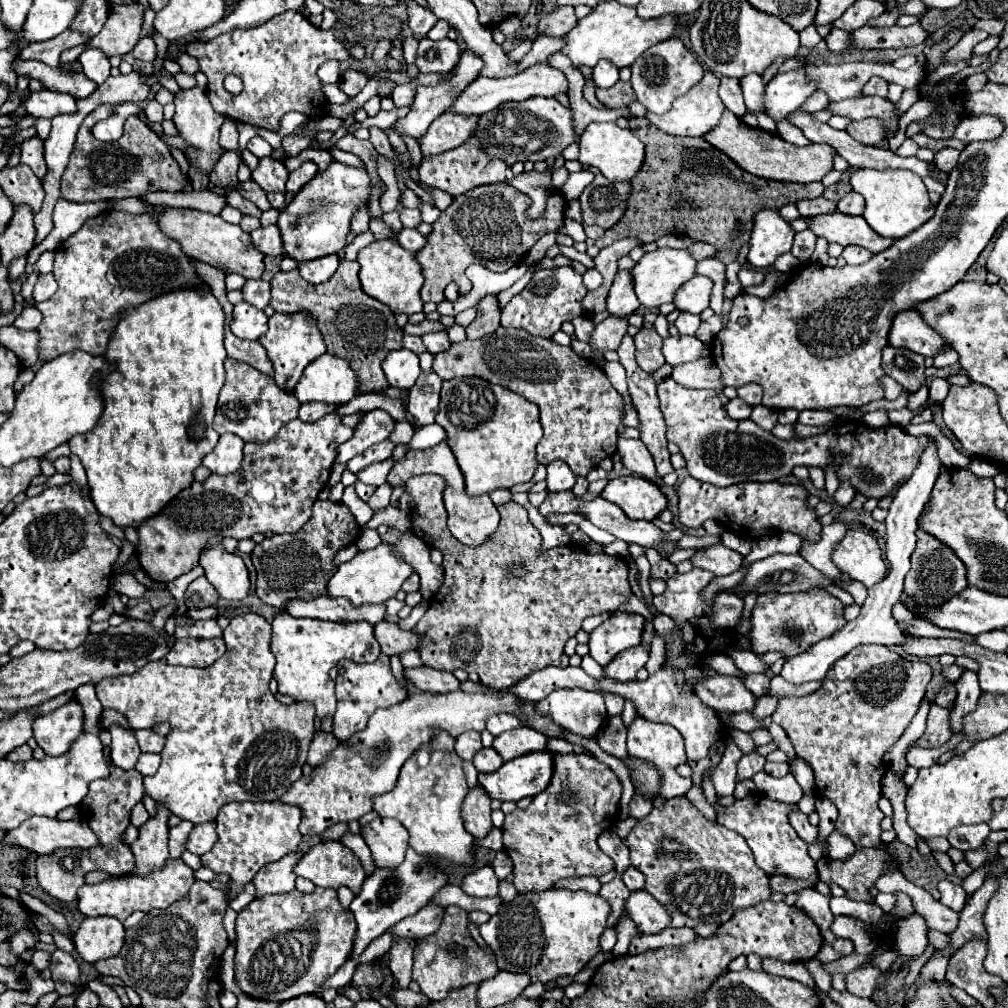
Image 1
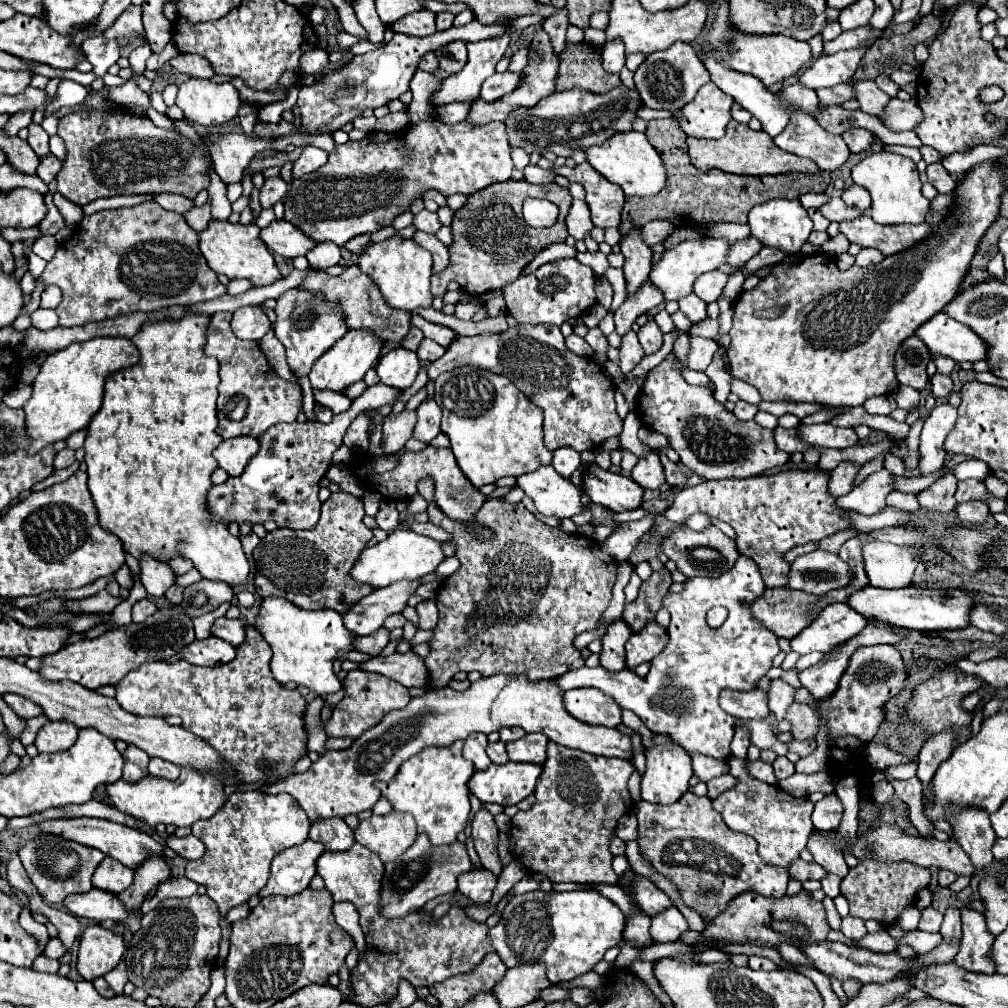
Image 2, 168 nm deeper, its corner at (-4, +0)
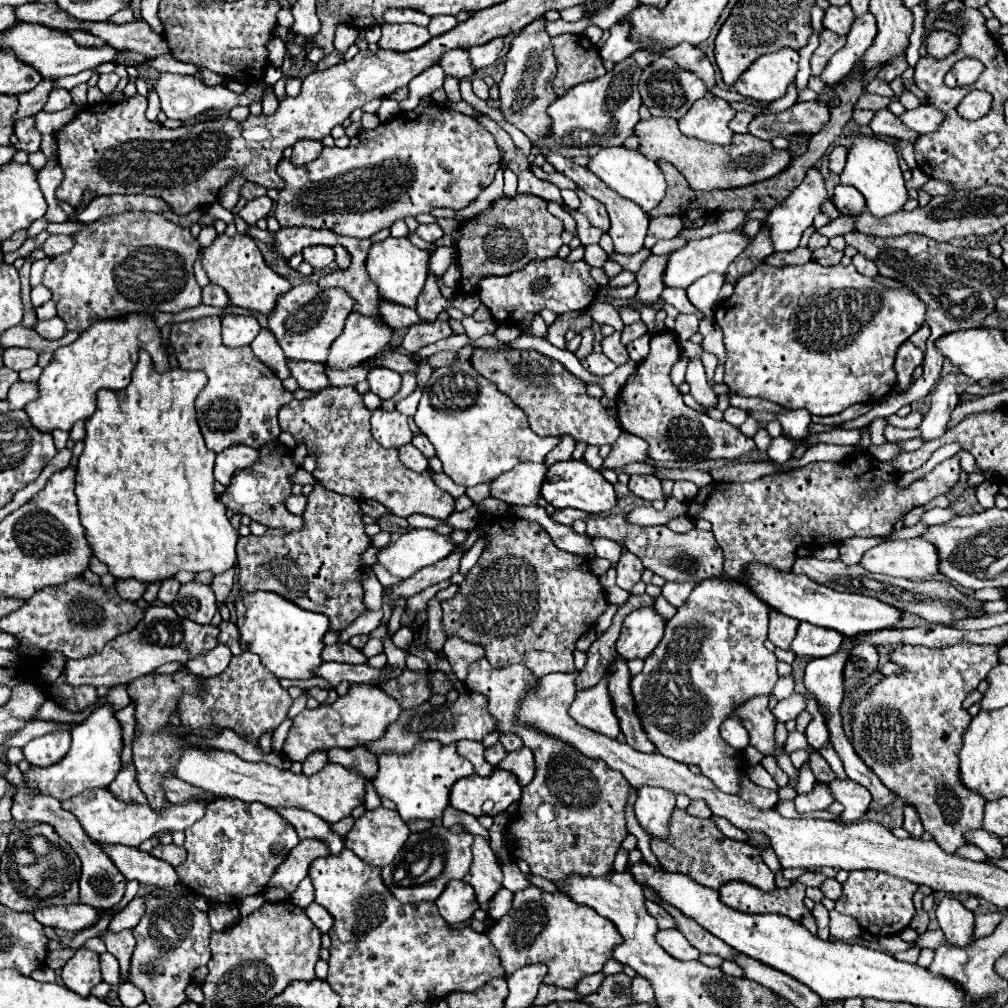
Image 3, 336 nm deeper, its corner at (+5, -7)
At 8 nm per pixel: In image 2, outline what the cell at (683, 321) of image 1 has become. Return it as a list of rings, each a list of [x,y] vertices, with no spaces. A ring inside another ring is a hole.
[[[693,292],[687,294],[687,296],[683,296],[683,298],[679,300],[679,310],[681,310],[693,324],[695,324],[695,322],[701,322],[703,318],[707,318],[705,308],[707,308],[707,304],[705,304],[701,298],[697,298]]]

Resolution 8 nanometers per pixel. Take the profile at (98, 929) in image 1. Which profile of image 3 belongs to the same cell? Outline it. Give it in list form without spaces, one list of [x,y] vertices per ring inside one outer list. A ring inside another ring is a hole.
[[[80,947],[66,961],[66,965],[62,969],[62,981],[70,991],[86,997],[90,993],[90,989],[102,981],[100,955],[96,951]]]

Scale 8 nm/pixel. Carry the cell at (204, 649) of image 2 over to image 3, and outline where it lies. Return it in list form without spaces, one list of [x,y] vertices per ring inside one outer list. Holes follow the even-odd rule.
[[[216,645],[212,651],[208,651],[208,655],[200,655],[200,659],[190,659],[186,663],[186,669],[194,671],[194,675],[198,677],[214,677],[228,667],[230,657],[232,653],[226,645]]]

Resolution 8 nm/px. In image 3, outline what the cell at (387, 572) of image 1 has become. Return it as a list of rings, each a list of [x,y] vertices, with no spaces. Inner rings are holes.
[[[412,529],[400,535],[394,543],[378,551],[378,563],[394,577],[408,579],[422,567],[434,565],[454,551],[448,537],[432,529]]]

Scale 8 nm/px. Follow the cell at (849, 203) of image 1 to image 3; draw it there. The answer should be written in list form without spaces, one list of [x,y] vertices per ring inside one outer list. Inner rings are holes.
[[[838,185],[834,189],[834,205],[840,211],[840,215],[858,215],[864,211],[864,197],[858,189]]]

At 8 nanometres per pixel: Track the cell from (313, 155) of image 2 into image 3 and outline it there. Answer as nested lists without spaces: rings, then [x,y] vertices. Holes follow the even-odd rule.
[[[302,139],[300,143],[296,143],[292,147],[292,163],[294,165],[304,165],[310,163],[312,159],[318,159],[320,151],[322,151],[322,143],[320,141],[312,141],[312,139]]]

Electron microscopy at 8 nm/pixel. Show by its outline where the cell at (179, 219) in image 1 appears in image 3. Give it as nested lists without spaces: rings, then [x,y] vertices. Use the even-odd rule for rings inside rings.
[[[226,233],[218,235],[210,247],[202,249],[202,267],[214,285],[226,289],[232,305],[254,309],[264,315],[268,315],[274,309],[278,295],[292,289],[292,285],[284,277],[276,275],[270,267],[266,267],[264,257],[250,235],[240,233],[234,237],[228,237]]]

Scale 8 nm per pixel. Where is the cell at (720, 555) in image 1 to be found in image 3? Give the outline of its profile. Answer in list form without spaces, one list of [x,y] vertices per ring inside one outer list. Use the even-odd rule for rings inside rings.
[[[594,515],[586,523],[588,537],[608,537],[612,541],[622,541],[634,555],[638,555],[646,569],[660,575],[664,581],[676,583],[700,583],[704,579],[714,579],[724,573],[724,553],[716,543],[712,531],[692,529],[688,533],[674,533],[666,525],[660,527],[636,527],[626,523],[626,515],[600,517]]]

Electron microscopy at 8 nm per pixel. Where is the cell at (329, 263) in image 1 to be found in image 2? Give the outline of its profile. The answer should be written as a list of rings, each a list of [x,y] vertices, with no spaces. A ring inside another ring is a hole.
[[[317,244],[309,254],[307,254],[307,260],[309,260],[309,266],[315,268],[315,270],[325,270],[325,268],[331,268],[335,264],[339,264],[341,260],[341,252],[339,252],[339,246],[337,244]]]

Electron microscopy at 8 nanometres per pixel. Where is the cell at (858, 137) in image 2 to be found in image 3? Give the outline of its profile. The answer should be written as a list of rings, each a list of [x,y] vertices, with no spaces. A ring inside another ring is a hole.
[[[836,145],[830,153],[830,169],[834,173],[840,173],[844,169],[844,163],[846,163],[846,155],[848,155],[848,147],[844,145]]]

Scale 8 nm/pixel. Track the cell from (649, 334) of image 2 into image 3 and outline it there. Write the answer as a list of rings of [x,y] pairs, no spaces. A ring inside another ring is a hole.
[[[638,321],[638,323],[634,323],[634,325],[628,325],[628,327],[624,327],[624,331],[622,331],[622,343],[624,343],[624,345],[630,345],[632,341],[640,339],[640,337],[646,335],[646,333],[648,333],[648,329],[646,329],[646,325],[644,325],[642,321]]]

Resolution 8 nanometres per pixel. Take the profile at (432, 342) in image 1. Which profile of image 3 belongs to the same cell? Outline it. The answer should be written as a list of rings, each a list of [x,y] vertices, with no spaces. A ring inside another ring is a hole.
[[[432,321],[432,323],[416,323],[412,327],[408,327],[408,333],[402,341],[404,353],[412,355],[416,351],[420,351],[422,347],[436,343],[440,339],[446,339],[452,335],[452,329],[448,325],[448,321]]]

